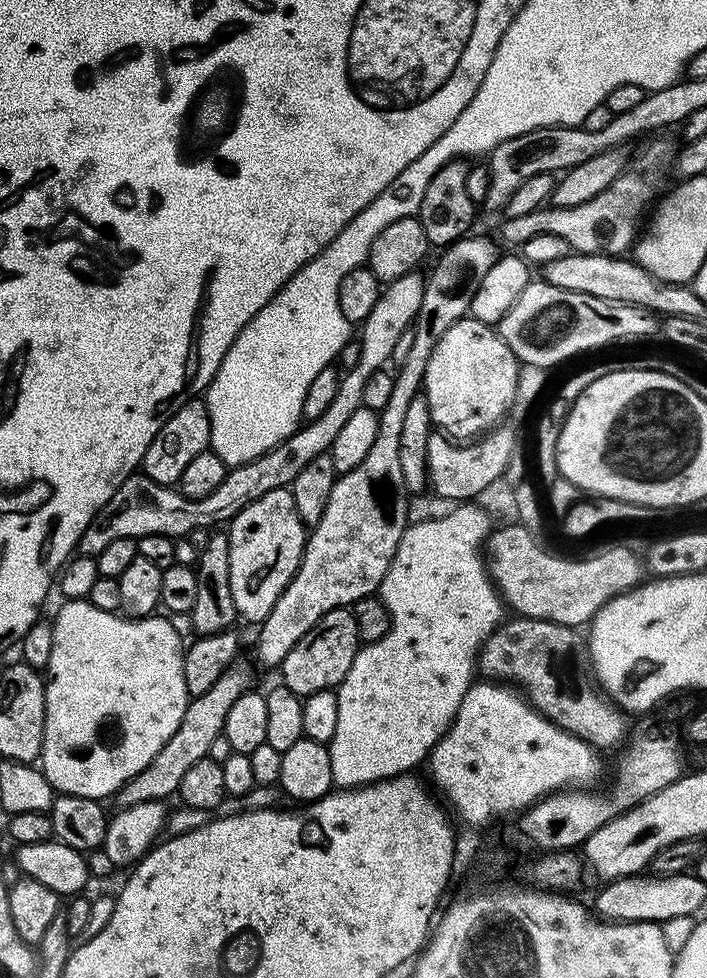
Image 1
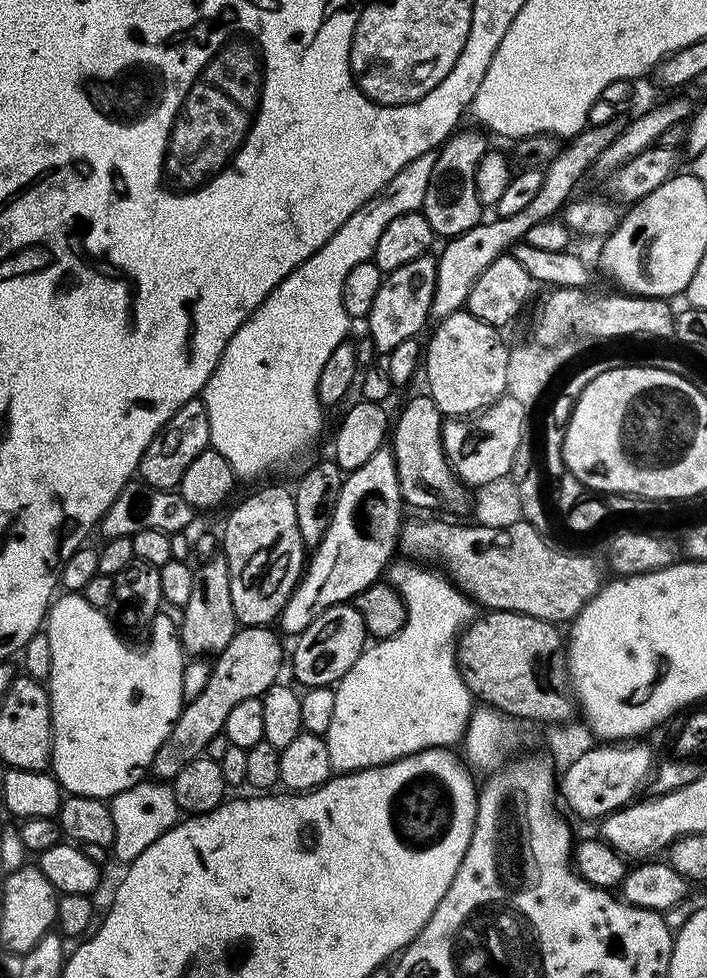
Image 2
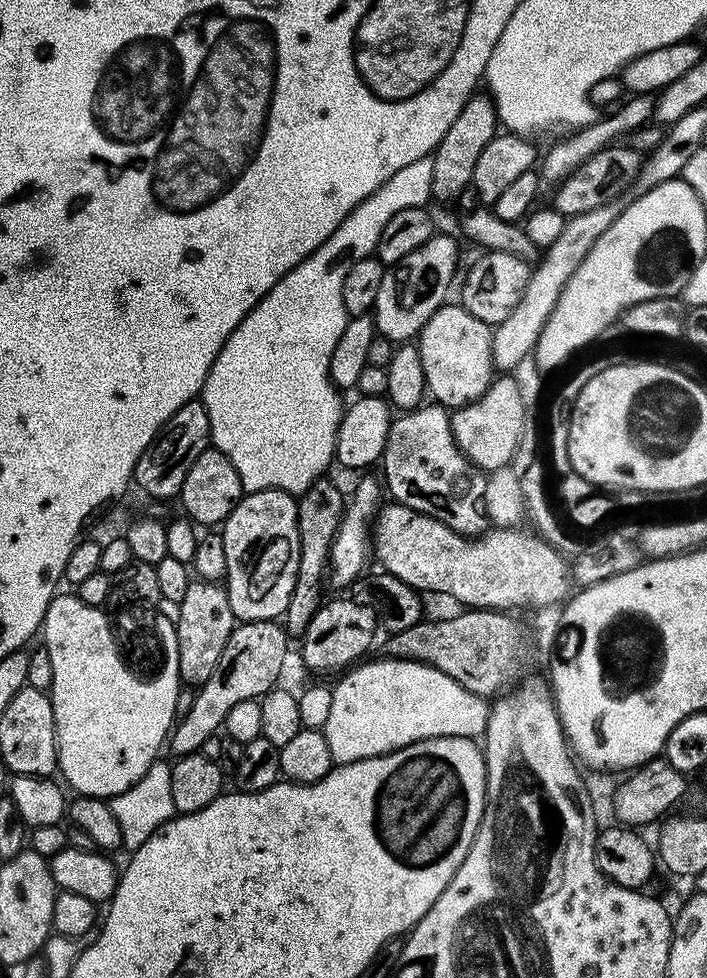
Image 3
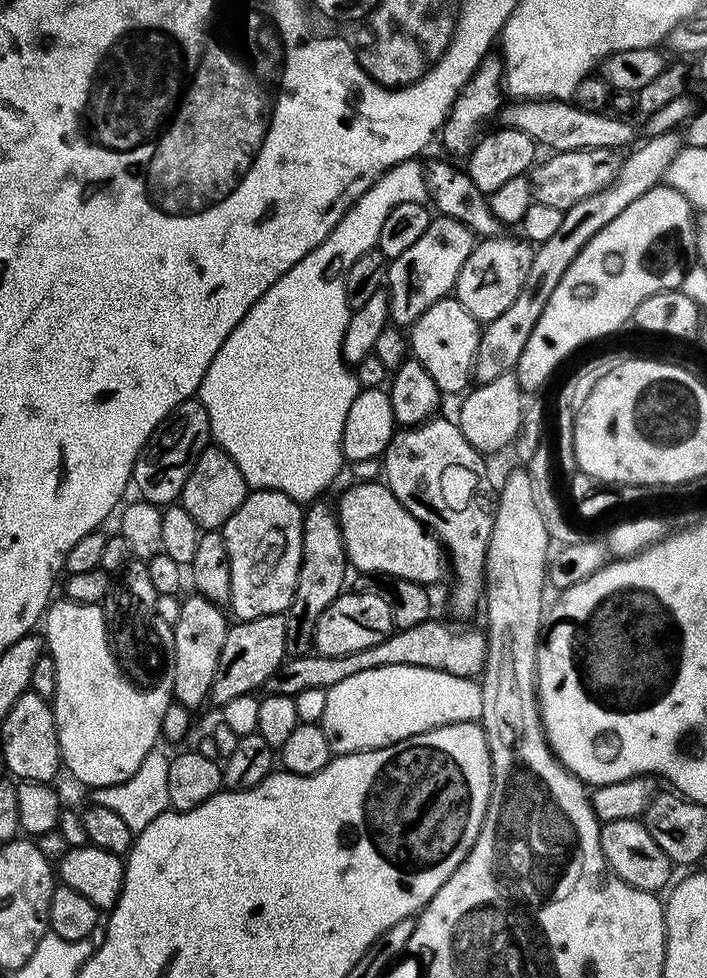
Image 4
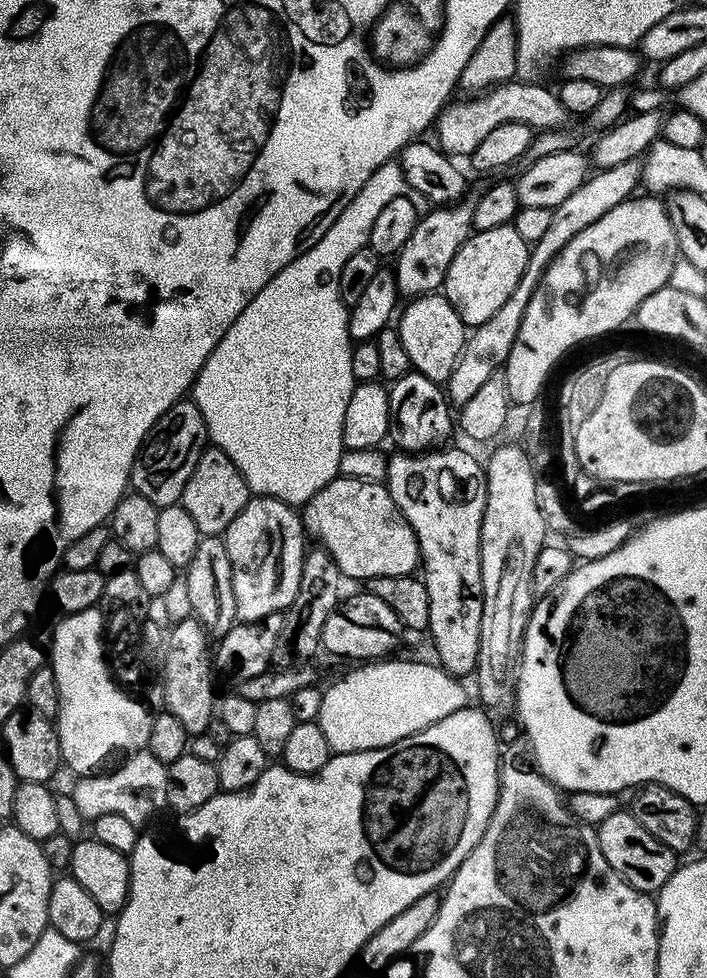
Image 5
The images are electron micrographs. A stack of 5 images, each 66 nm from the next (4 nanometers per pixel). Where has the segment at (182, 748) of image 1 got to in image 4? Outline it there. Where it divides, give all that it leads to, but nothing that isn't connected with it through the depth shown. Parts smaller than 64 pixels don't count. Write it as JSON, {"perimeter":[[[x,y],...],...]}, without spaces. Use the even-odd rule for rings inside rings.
{"perimeter":[[[263,616],[253,620],[241,620],[233,623],[226,634],[226,646],[222,646],[222,658],[218,658],[218,674],[214,674],[214,686],[210,697],[217,706],[229,704],[234,698],[247,696],[252,688],[263,689],[272,677],[272,660],[283,661],[286,653],[281,643],[286,634],[285,617]]]}

